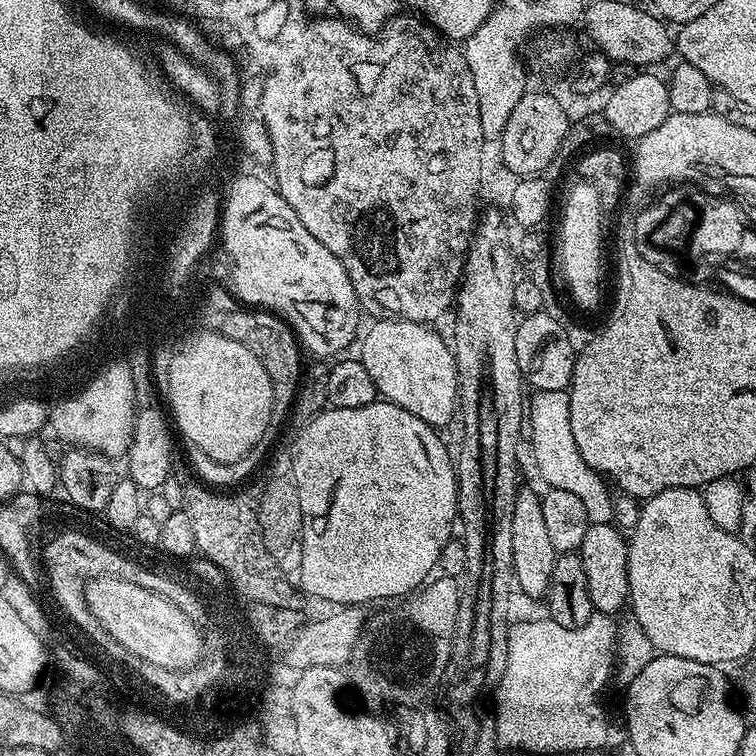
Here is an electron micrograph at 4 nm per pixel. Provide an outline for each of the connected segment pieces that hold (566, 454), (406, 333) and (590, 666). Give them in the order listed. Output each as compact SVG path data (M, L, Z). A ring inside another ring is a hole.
M567 391L536 392L531 397L530 407L526 412L526 432L532 435L532 460L540 471L548 488L566 490L575 494L586 509L589 524L611 524L612 496L608 493L609 485L605 477L595 472L582 458L578 445L574 443L574 433L570 426L570 402Z
M376 318L368 333L359 341L358 359L370 378L374 378L377 393L389 404L398 406L414 418L422 418L430 427L444 430L458 412L456 355L449 341L435 332L435 327L413 320Z
M593 611L590 622L578 630L566 630L566 626L558 626L551 618L533 618L524 628L519 628L514 638L514 646L506 658L506 670L502 674L500 700L494 706L496 713L496 742L501 749L517 748L520 752L596 752L608 744L608 708L604 705L604 691L608 688L608 679L613 679L614 665L617 663L618 624L607 612Z

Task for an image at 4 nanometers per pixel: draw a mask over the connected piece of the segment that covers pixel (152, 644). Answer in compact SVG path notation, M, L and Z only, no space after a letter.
M97 575L96 581L92 583L88 599L91 600L96 615L108 625L112 634L145 657L153 669L163 665L188 665L189 661L195 660L196 632L179 604L171 599L151 596L129 582L120 583L116 576L101 575Z

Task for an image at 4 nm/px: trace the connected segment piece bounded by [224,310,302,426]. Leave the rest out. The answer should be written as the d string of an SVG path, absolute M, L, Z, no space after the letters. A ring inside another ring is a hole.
M254 310L250 316L224 316L224 324L228 324L228 332L232 332L232 338L242 342L258 362L270 374L272 389L276 395L276 404L270 414L270 422L273 426L279 426L290 416L290 409L293 407L293 400L296 399L297 388L300 387L302 377L302 365L300 366L300 352L302 345L296 338L292 327L281 320L275 312L267 310Z

